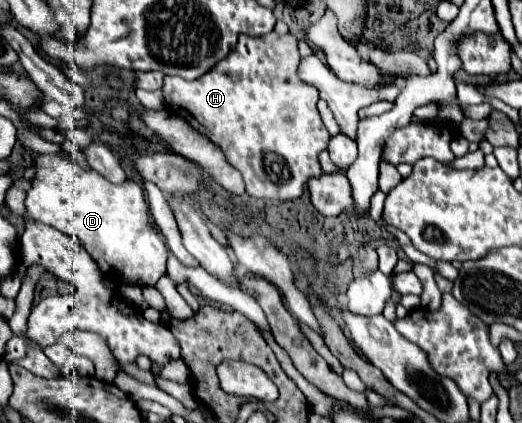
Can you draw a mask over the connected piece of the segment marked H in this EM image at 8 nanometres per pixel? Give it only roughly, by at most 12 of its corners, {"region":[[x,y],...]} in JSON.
{"region":[[242,34],[168,110],[248,196],[296,200],[330,136],[294,36]]}

